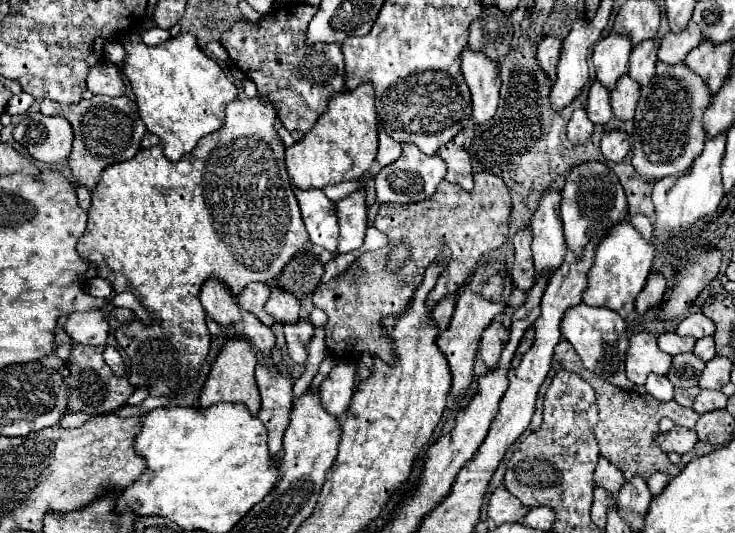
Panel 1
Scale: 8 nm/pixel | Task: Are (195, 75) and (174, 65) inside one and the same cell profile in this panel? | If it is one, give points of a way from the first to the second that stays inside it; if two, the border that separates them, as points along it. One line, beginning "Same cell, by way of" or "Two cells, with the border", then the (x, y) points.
Same cell, by way of (185, 65)

